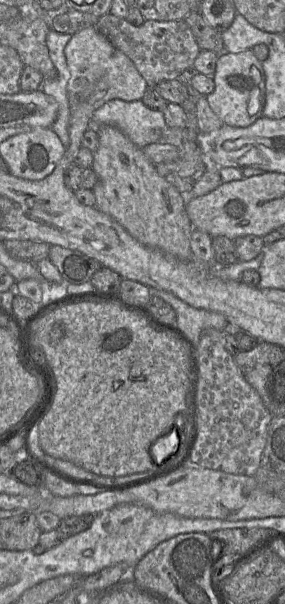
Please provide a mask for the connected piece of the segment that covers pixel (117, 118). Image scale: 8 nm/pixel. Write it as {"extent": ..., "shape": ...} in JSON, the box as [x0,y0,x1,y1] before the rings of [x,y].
{"extent":[88,99,167,148],"shape":[[[115,99],[96,109],[88,120],[88,128],[102,125],[121,130],[139,148],[161,142],[167,128],[162,111],[147,107],[141,100]]]}

